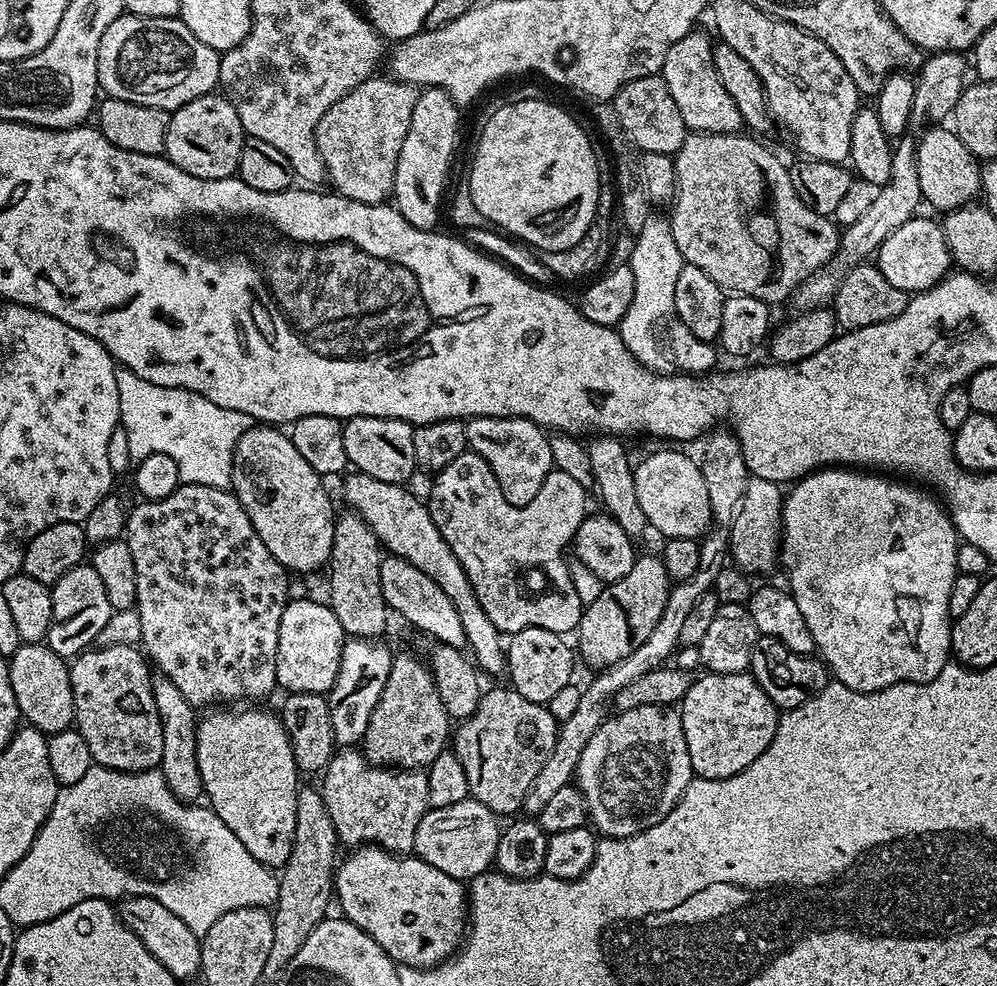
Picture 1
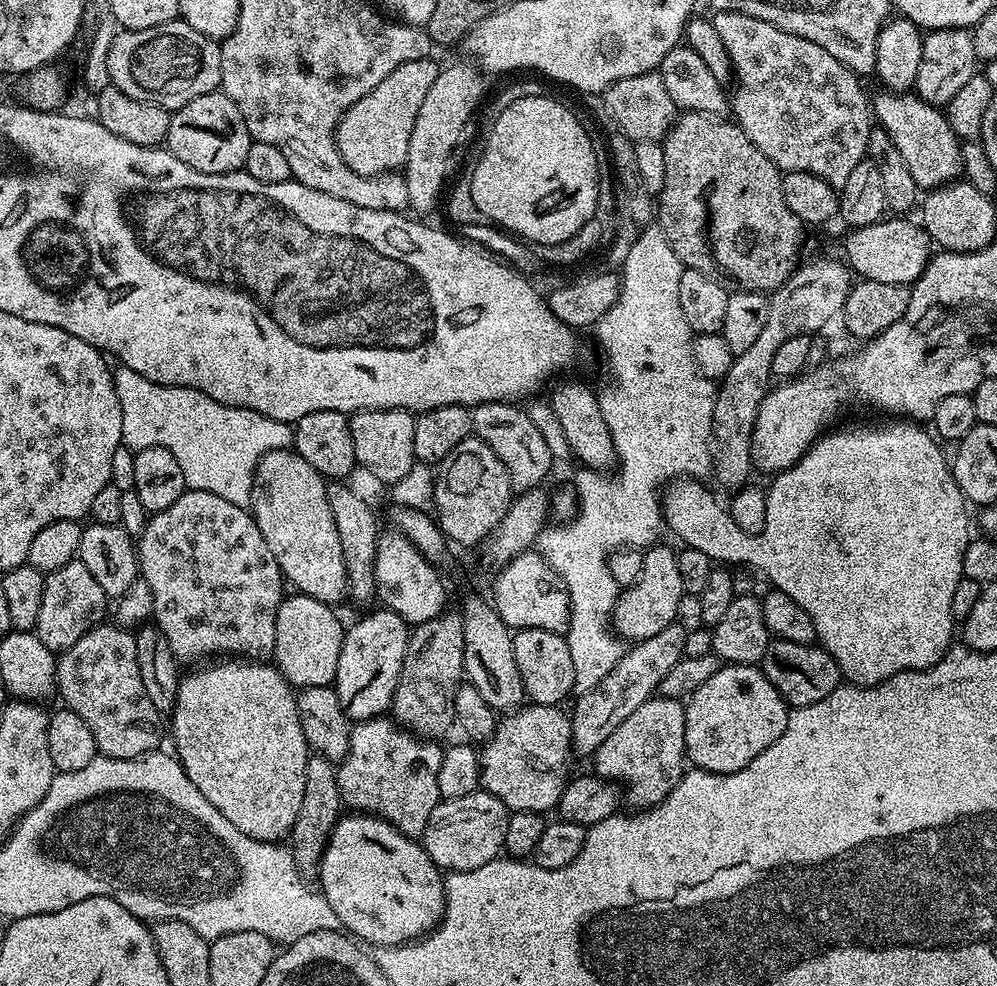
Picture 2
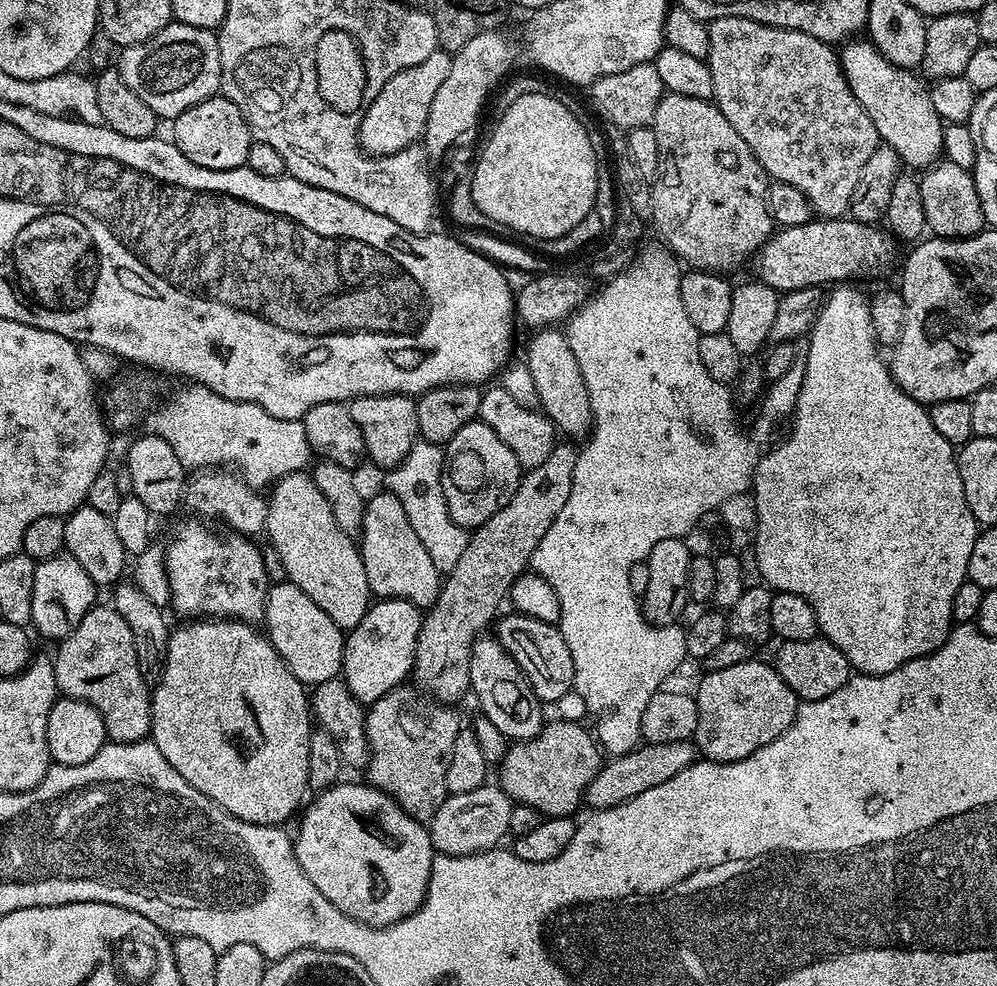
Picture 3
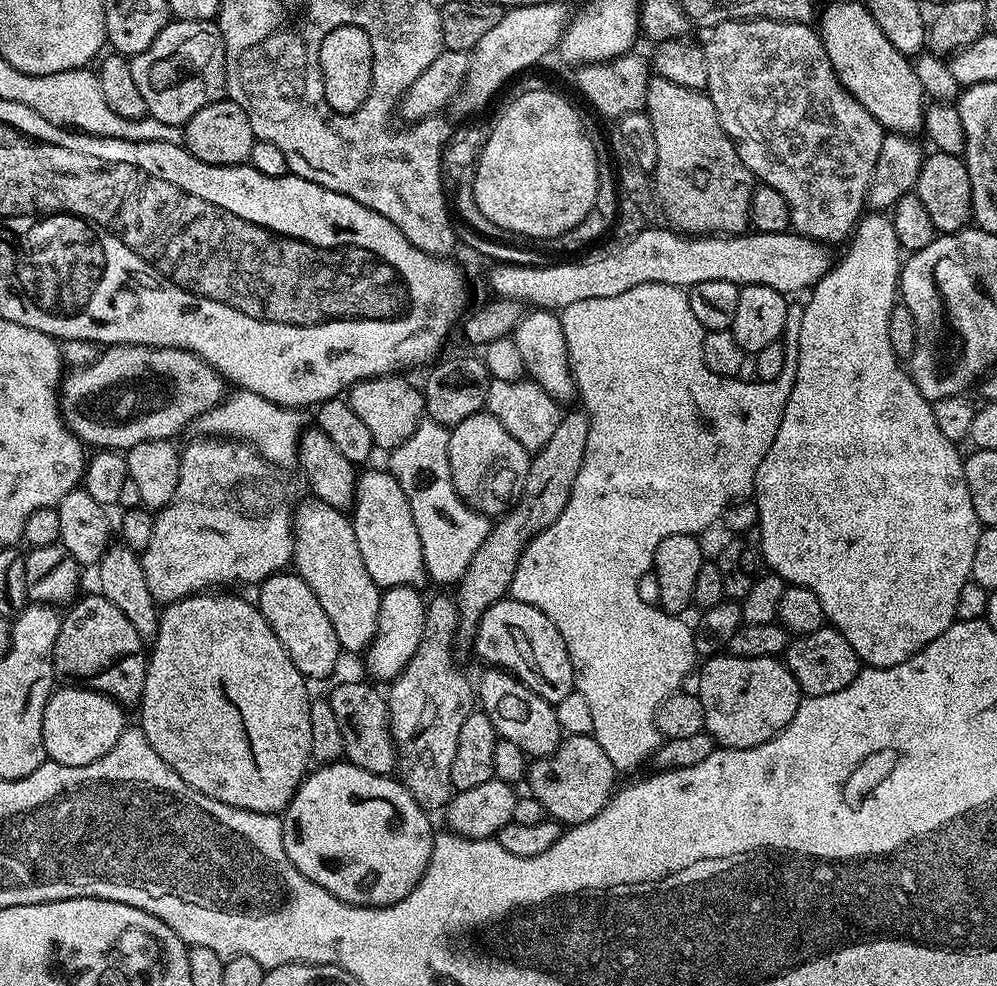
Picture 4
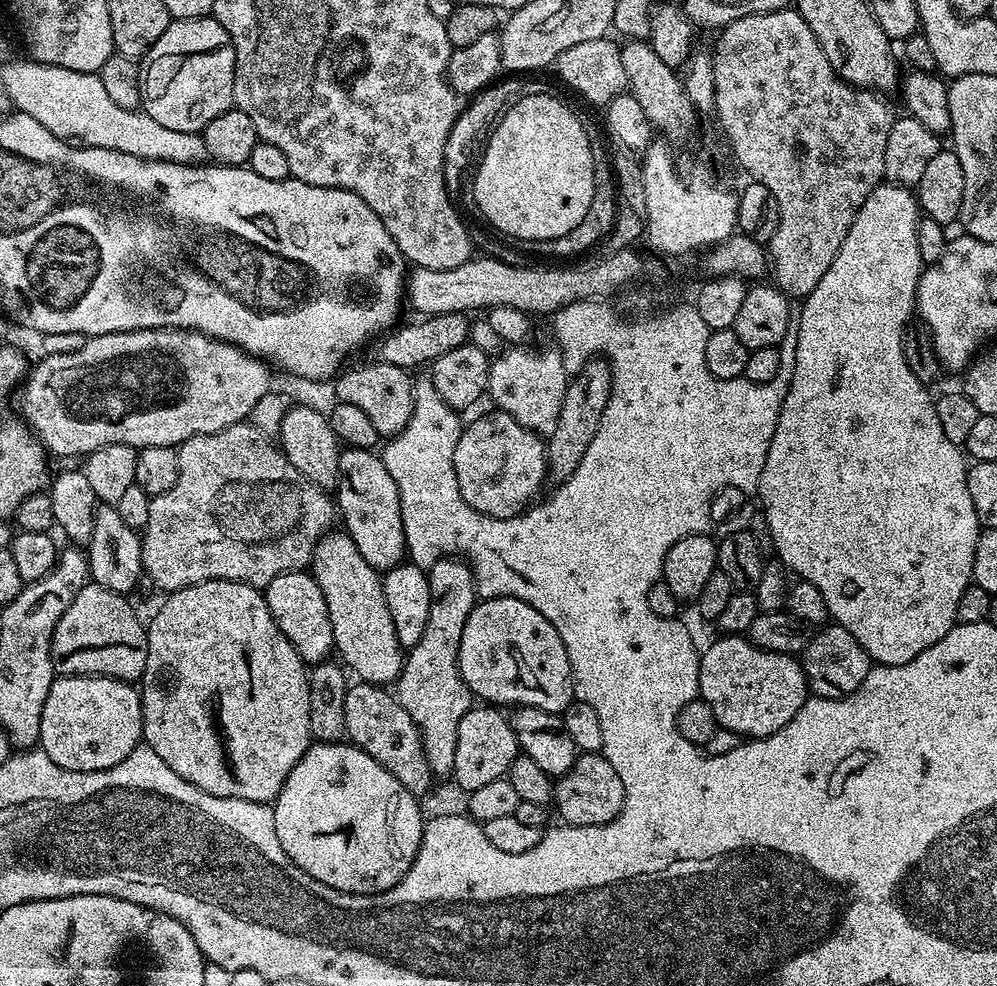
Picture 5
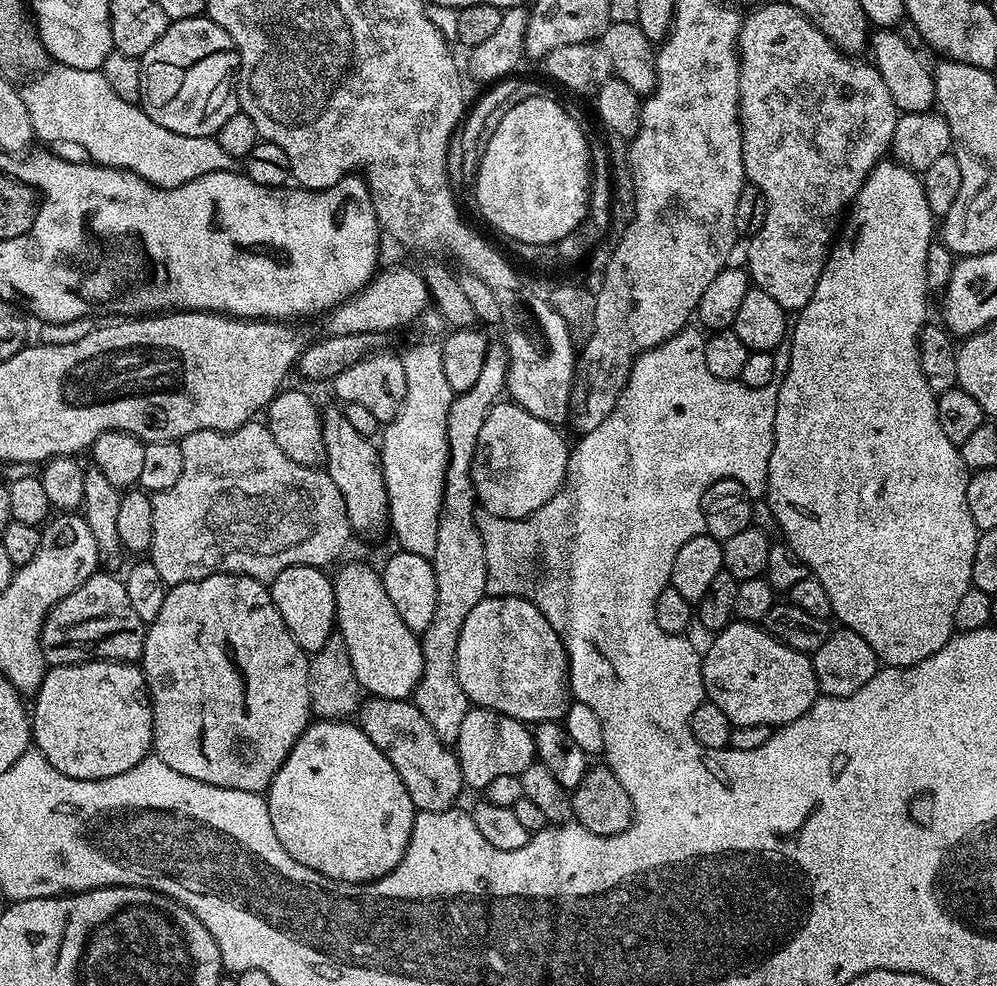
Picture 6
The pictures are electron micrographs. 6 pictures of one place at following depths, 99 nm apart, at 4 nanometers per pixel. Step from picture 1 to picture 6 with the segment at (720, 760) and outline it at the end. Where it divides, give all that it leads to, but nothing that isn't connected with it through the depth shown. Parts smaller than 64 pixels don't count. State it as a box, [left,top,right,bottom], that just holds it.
[700,619,820,726]

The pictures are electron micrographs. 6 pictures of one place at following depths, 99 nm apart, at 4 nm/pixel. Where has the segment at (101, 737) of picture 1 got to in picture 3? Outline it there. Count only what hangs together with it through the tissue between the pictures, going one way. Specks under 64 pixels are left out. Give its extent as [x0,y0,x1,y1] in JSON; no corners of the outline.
[51,606,152,744]

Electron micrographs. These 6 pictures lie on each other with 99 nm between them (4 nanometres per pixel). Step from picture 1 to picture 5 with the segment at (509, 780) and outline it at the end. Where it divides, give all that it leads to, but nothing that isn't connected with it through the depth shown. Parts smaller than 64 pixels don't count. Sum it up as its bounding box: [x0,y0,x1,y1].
[554,752,624,826]

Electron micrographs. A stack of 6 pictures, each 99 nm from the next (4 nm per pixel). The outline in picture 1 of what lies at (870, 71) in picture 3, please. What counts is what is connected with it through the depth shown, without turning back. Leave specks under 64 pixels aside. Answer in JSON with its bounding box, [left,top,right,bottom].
[916,126,981,214]

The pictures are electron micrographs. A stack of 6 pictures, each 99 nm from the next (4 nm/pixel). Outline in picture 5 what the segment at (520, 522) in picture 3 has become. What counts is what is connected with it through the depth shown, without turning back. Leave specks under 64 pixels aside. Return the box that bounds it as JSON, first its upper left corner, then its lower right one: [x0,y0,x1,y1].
[546,359,612,482]

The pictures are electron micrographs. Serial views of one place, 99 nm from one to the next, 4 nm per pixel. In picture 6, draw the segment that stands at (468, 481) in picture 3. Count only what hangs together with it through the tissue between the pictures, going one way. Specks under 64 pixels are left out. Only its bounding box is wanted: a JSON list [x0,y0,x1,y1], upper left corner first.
[472,398,570,520]

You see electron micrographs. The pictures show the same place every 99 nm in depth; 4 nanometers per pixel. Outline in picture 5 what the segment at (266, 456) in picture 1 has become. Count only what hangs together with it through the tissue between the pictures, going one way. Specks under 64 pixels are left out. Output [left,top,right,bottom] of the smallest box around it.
[310,530,406,686]

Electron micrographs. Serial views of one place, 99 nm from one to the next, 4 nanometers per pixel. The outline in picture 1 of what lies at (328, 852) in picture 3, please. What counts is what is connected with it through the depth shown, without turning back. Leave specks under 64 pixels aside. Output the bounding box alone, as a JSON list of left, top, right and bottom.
[334,846,468,968]

